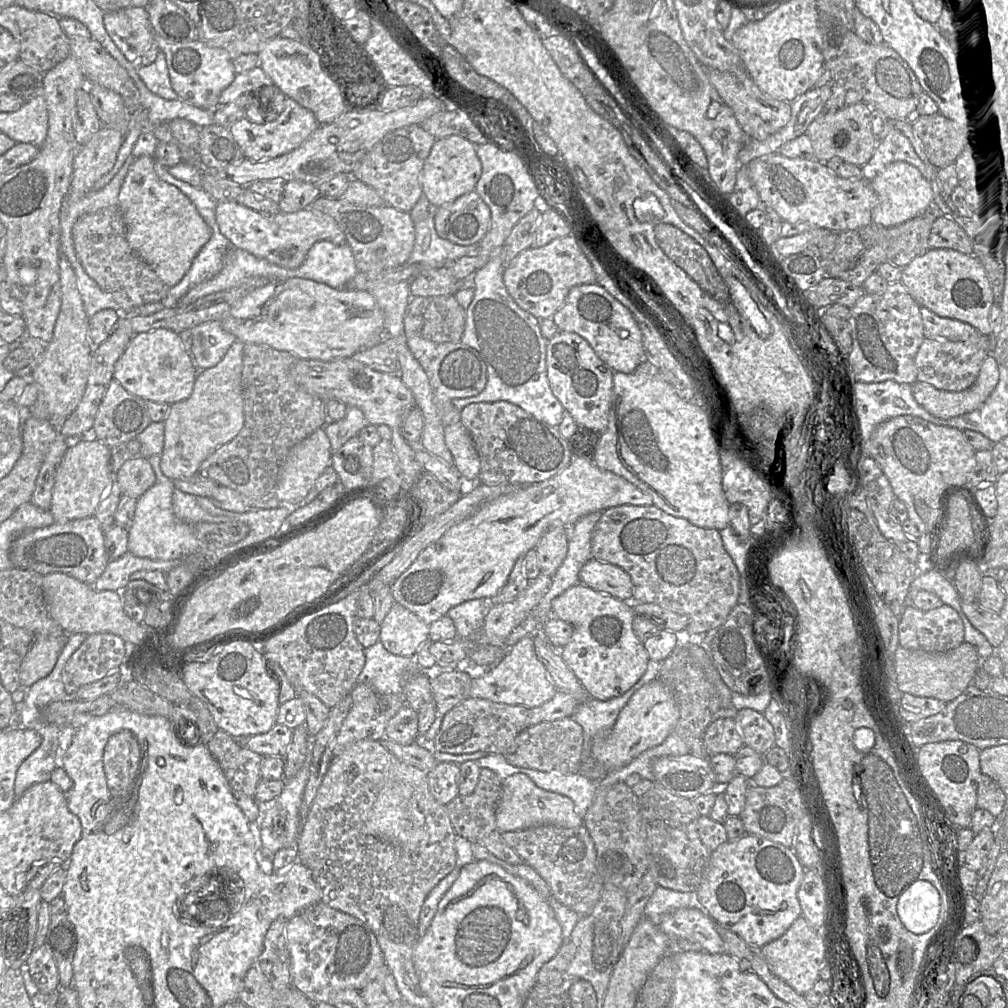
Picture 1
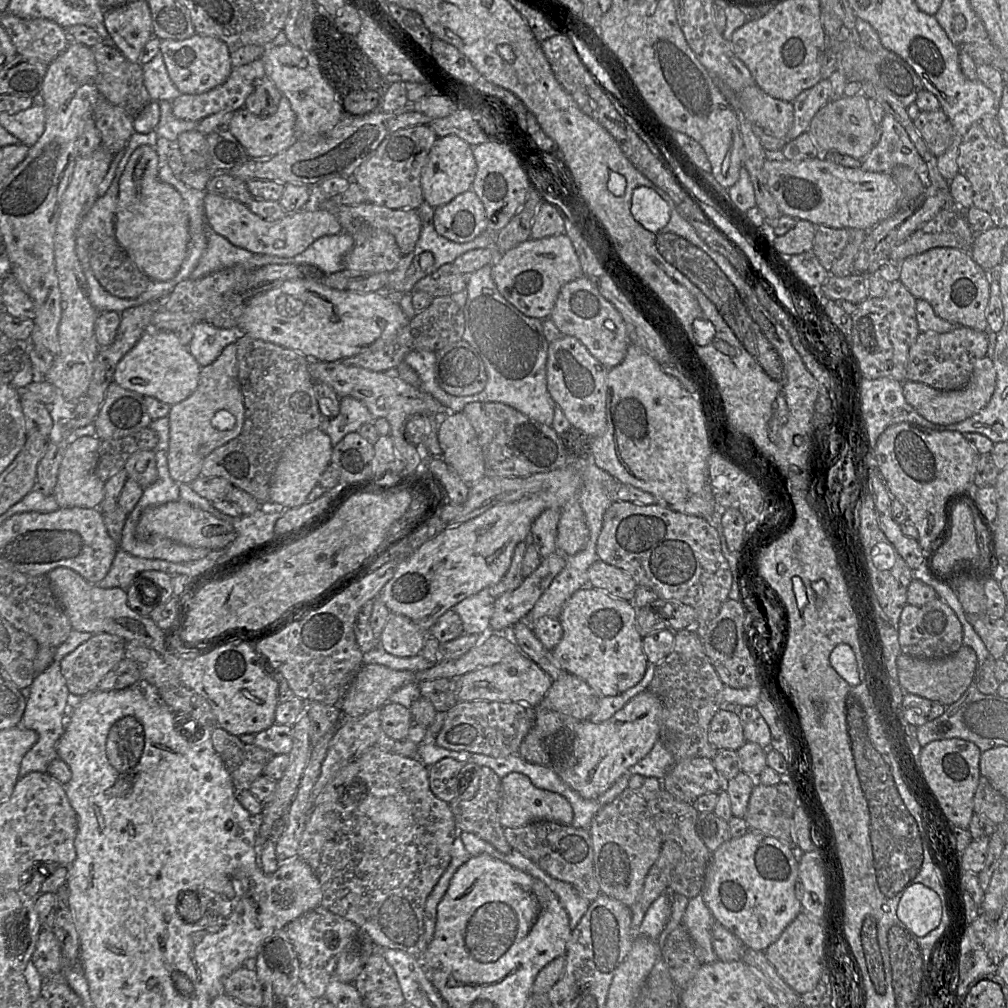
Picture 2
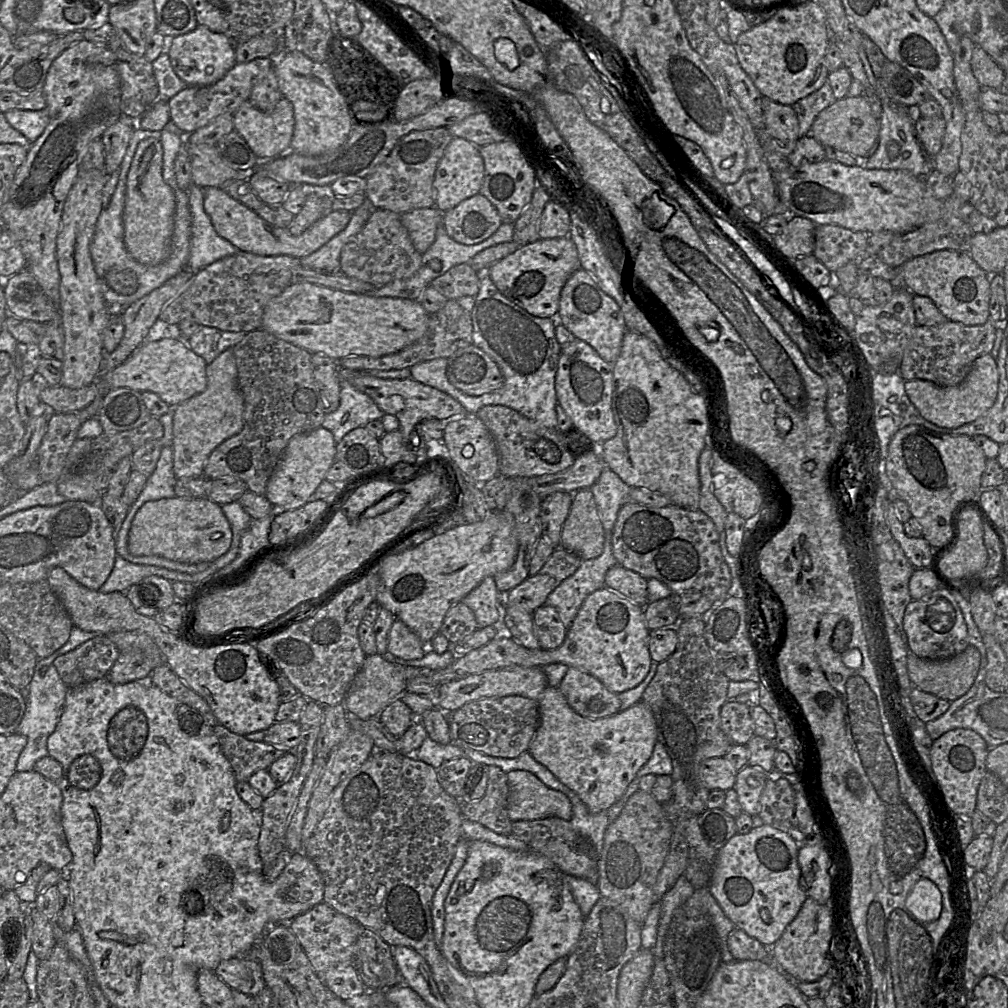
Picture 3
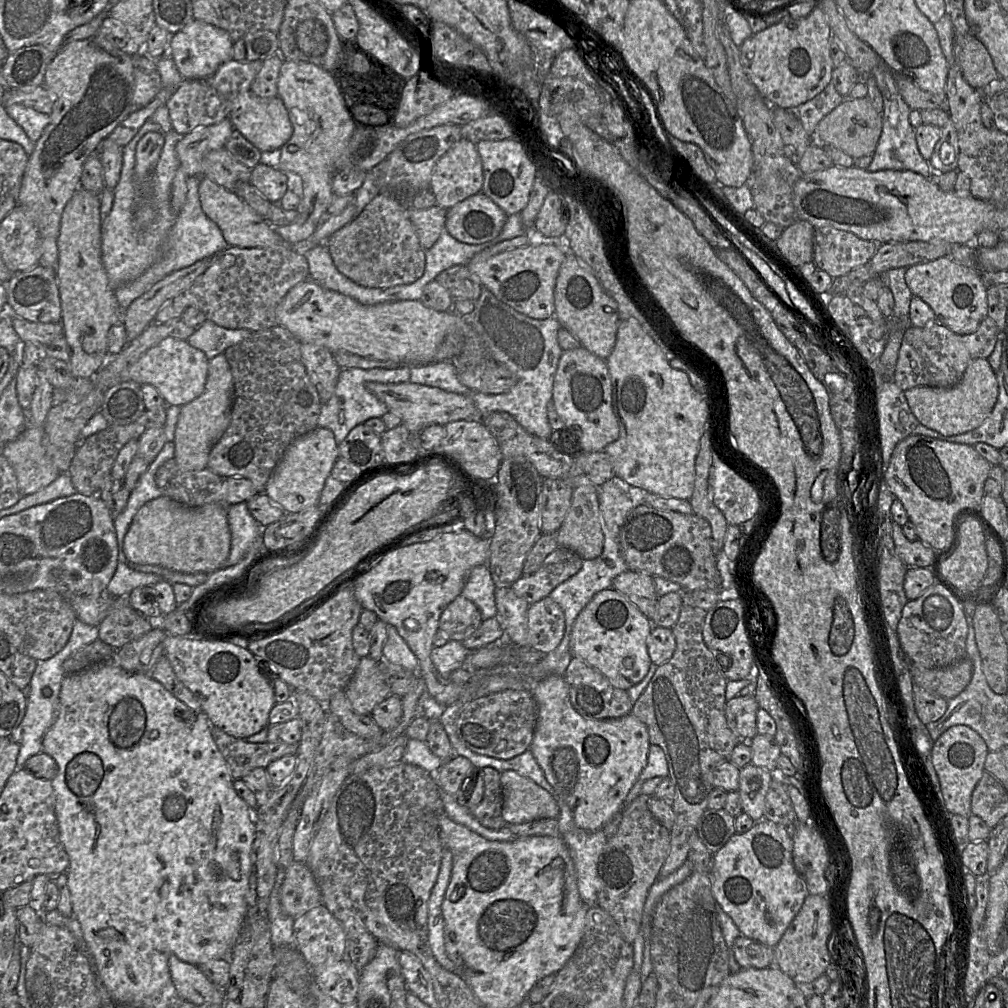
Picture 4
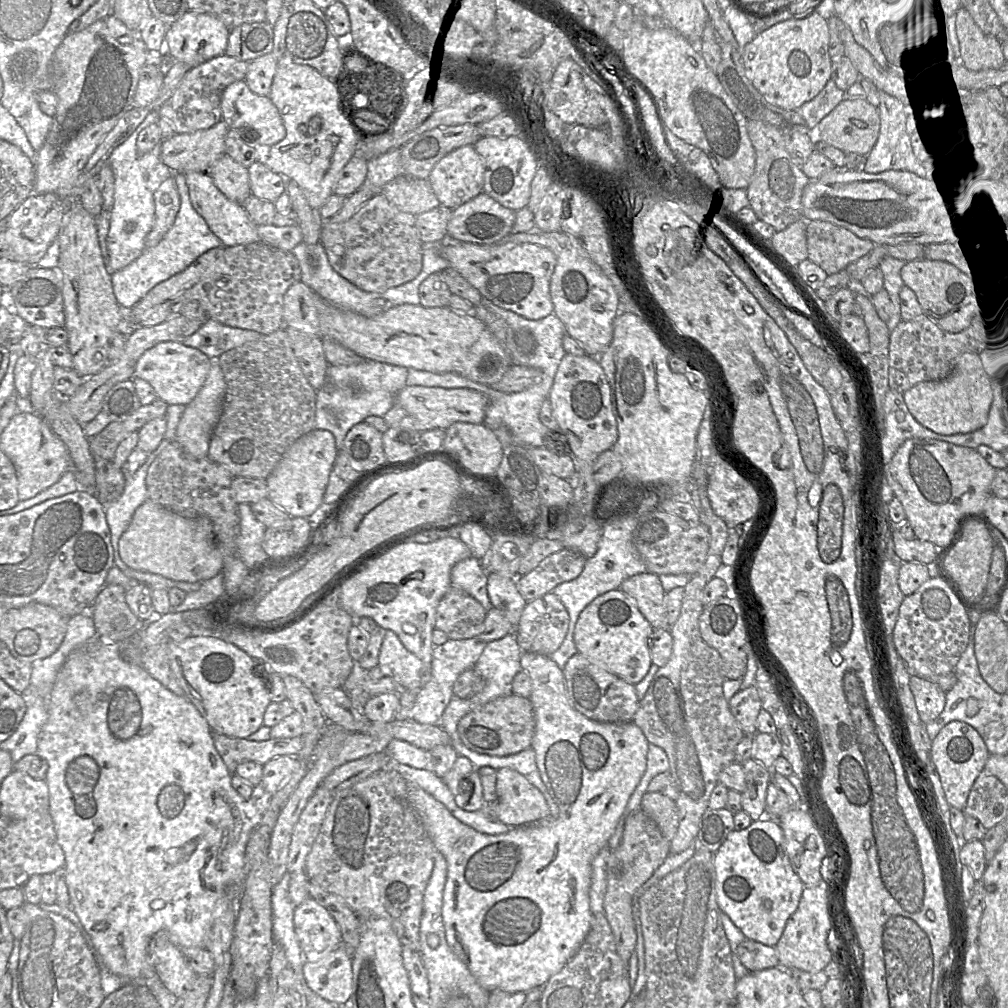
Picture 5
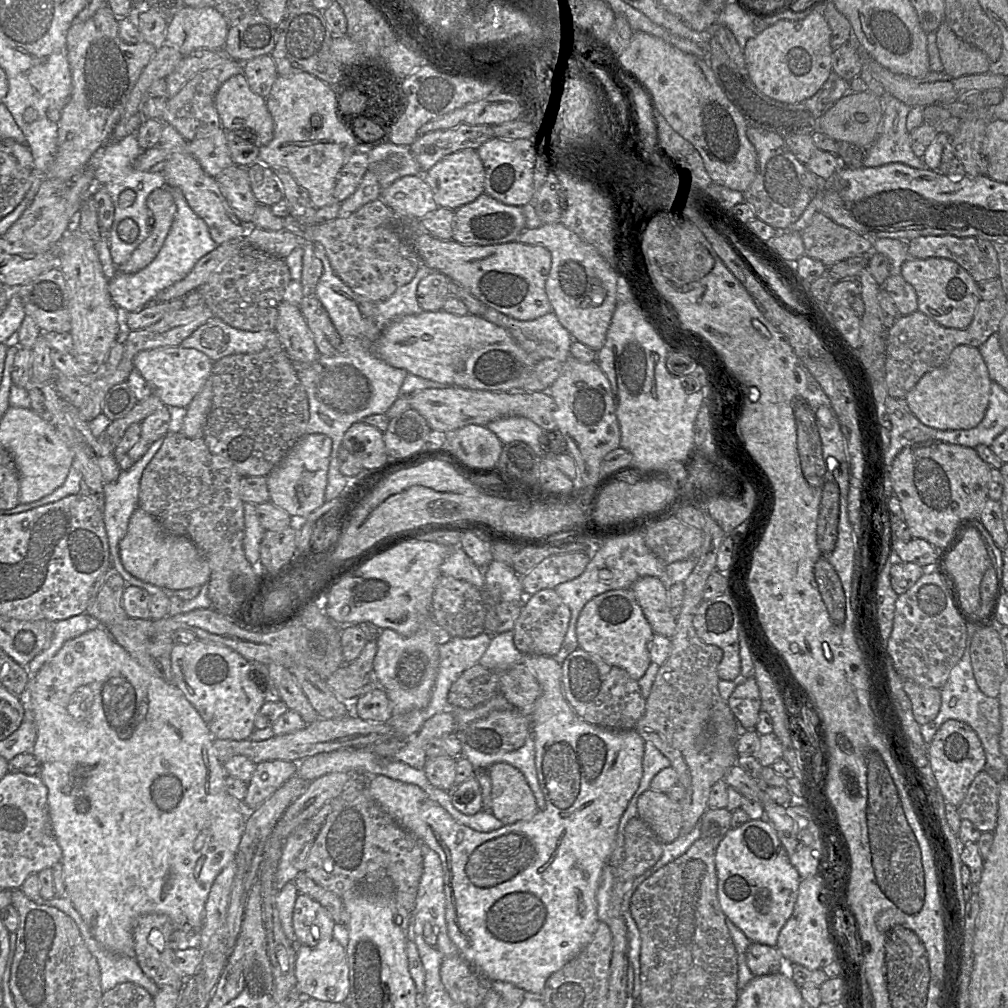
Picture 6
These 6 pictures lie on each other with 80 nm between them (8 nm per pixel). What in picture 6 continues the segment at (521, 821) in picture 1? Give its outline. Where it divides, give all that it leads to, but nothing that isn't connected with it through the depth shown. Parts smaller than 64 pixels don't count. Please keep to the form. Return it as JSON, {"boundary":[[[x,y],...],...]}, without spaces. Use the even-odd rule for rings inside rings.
{"boundary":[[[507,763],[488,768],[492,783],[490,812],[504,825],[529,820],[540,810],[524,775]]]}

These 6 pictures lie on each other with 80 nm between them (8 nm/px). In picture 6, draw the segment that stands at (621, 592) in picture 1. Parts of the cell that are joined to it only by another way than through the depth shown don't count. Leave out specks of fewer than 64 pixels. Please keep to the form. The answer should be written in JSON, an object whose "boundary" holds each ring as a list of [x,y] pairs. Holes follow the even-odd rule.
{"boundary":[[[645,576],[630,587],[654,634],[671,638],[676,619],[670,612],[667,585],[657,577]]]}

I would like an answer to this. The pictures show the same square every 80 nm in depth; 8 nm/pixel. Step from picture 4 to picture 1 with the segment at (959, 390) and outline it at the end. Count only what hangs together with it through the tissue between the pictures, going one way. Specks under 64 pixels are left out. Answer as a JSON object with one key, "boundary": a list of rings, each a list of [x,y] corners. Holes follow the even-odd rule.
{"boundary":[[[988,355],[976,381],[966,390],[950,392],[917,381],[912,384],[912,393],[918,404],[931,415],[941,419],[950,419],[981,407],[997,386],[998,381],[997,362],[992,355]]]}

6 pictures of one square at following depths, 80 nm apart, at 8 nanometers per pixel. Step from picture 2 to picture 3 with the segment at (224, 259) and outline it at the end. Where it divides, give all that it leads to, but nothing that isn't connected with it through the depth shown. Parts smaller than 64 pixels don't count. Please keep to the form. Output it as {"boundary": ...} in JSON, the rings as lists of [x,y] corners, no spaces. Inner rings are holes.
{"boundary":[[[191,183],[188,195],[191,228],[187,268],[196,274],[207,265],[237,253],[239,249],[216,232],[204,210],[203,189]]]}

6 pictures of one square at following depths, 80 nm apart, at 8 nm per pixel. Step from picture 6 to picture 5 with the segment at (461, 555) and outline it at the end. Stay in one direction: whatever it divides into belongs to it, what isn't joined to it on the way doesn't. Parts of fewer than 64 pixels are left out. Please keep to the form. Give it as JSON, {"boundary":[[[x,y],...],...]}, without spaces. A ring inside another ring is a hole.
{"boundary":[[[468,557],[453,566],[450,572],[451,586],[455,586],[476,599],[488,612],[492,603],[488,596],[488,572],[482,561]]]}

